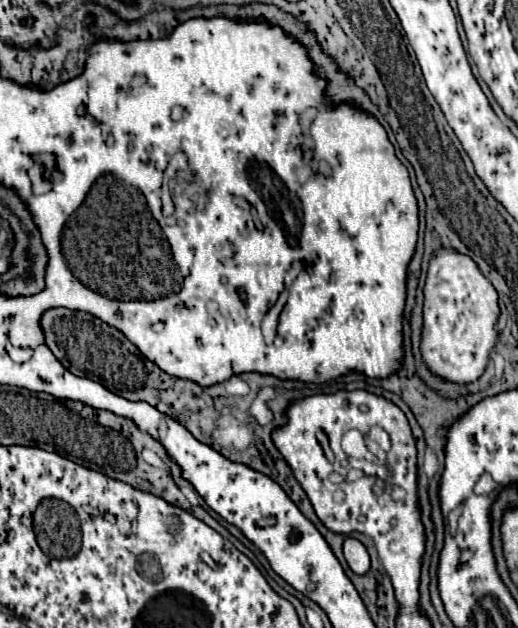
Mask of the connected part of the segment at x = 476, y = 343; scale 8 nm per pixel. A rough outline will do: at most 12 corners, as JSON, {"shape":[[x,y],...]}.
{"shape":[[433,255],[421,353],[455,383],[483,373],[497,293],[469,257]]}

